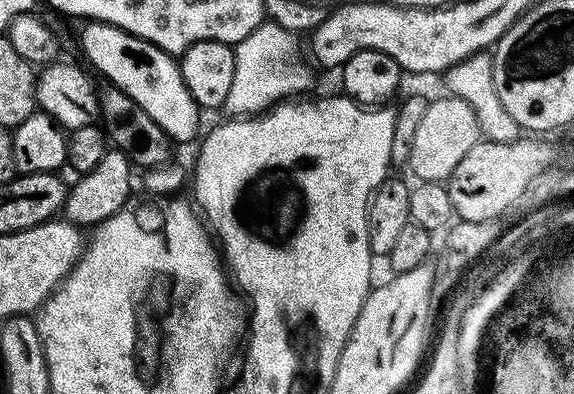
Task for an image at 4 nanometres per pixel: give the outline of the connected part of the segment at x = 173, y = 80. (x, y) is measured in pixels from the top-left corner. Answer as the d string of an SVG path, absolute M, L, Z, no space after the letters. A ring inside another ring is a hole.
M90 21L83 27L86 28L82 31L82 51L86 54L87 61L91 63L89 66L95 72L97 72L96 70L102 71L103 77L108 79L106 81L122 90L144 113L148 113L148 117L167 134L171 141L178 145L188 142L200 127L200 114L202 113L198 103L188 93L187 86L184 85L179 60L164 49L152 45L147 39L141 39L132 33L122 31L119 27L113 27L110 23Z

